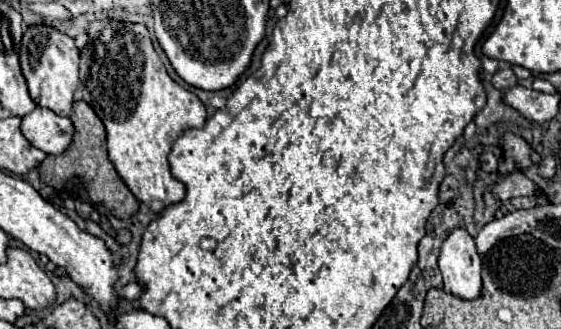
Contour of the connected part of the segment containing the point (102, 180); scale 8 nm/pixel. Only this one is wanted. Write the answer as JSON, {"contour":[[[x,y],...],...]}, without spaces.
{"contour":[[[77,101],[73,103],[73,111],[71,111],[71,121],[75,123],[75,137],[73,137],[73,145],[63,153],[63,155],[49,155],[41,165],[39,165],[39,173],[41,173],[41,181],[47,185],[53,185],[53,181],[57,177],[63,175],[75,175],[83,181],[87,197],[75,197],[75,193],[71,191],[69,195],[73,199],[81,199],[81,201],[91,201],[95,205],[103,205],[107,207],[117,219],[129,219],[131,215],[137,213],[139,209],[139,201],[135,199],[135,195],[127,189],[127,185],[123,183],[123,179],[119,177],[119,173],[115,171],[113,163],[107,157],[107,137],[105,137],[105,125],[103,121],[97,117],[97,113],[85,103],[85,101]]]}

